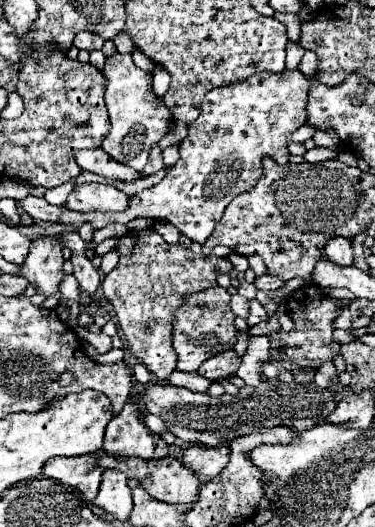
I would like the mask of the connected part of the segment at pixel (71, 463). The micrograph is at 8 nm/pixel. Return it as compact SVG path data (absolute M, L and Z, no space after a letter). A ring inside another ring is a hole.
M97 455L83 457L53 457L43 465L45 477L63 485L77 487L87 501L93 501L101 483L103 469L97 465Z

